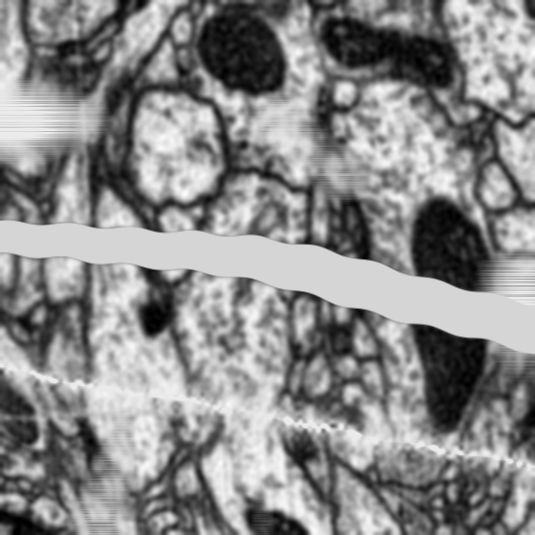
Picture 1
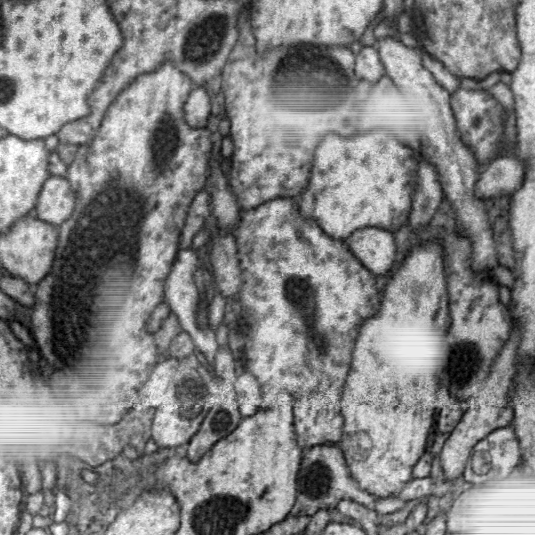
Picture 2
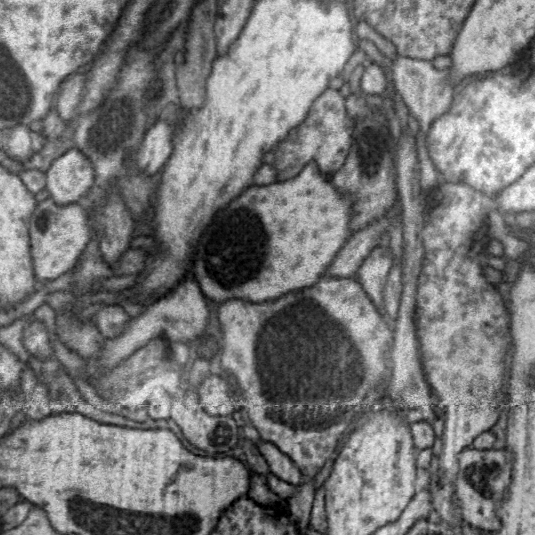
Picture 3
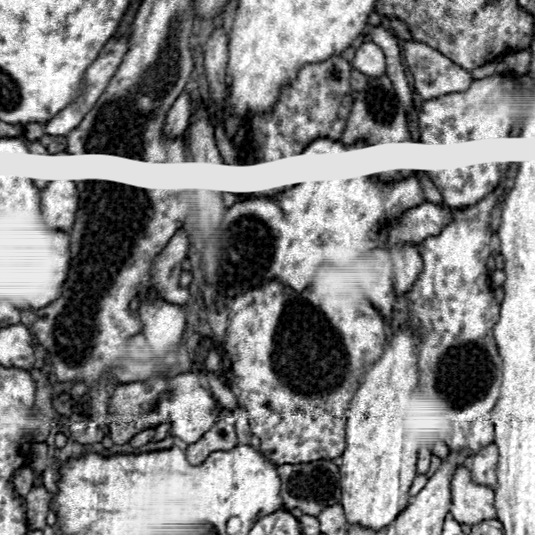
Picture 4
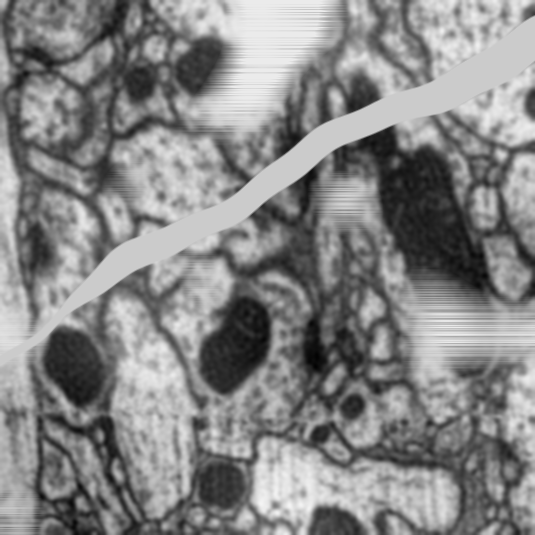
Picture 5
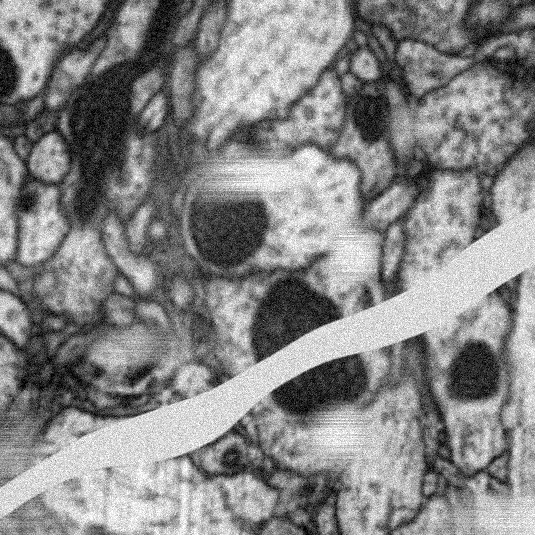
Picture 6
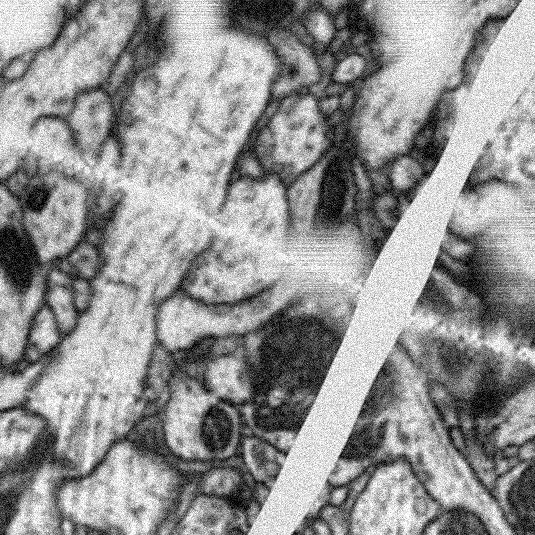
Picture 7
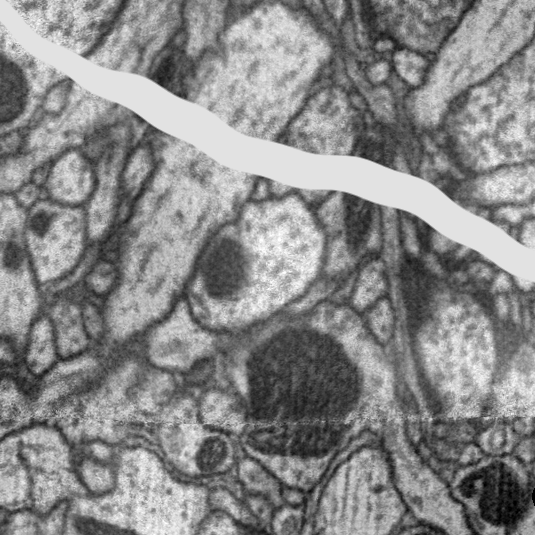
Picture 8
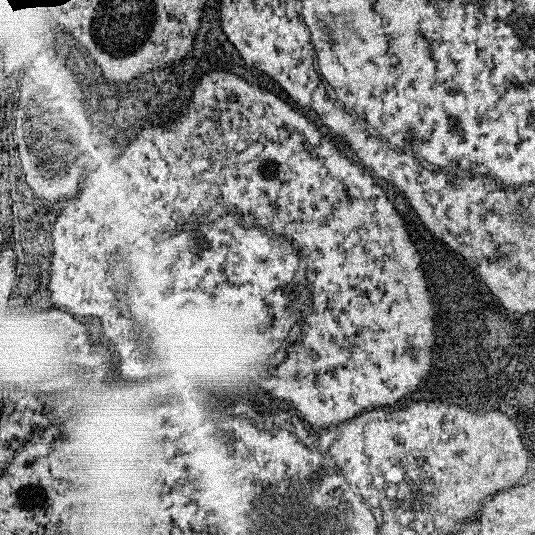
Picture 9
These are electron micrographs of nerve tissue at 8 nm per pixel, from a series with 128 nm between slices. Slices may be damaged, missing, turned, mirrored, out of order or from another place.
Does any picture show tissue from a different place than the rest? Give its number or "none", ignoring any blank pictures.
9

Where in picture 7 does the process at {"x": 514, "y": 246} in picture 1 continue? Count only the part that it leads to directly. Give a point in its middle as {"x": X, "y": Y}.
{"x": 56, "y": 211}

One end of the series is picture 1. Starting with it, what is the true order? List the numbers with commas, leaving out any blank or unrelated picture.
1, 2, 5, 4, 6, 3, 8, 7

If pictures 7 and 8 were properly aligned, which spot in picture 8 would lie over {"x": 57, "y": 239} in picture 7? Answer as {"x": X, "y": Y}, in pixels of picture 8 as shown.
{"x": 59, "y": 255}

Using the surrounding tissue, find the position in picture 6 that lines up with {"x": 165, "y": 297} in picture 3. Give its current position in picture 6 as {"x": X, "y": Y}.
{"x": 156, "y": 279}

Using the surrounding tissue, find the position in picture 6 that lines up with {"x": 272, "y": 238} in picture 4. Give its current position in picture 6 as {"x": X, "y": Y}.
{"x": 261, "y": 205}

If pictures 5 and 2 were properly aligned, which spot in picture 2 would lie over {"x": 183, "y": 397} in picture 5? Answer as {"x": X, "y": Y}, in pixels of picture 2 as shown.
{"x": 358, "y": 385}

